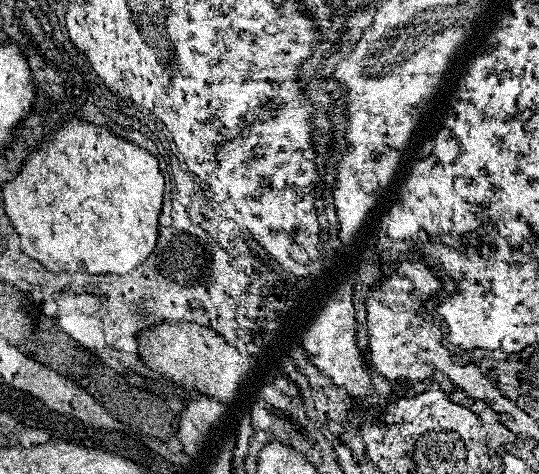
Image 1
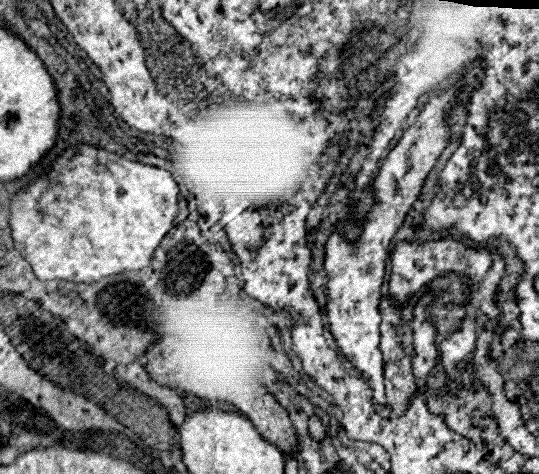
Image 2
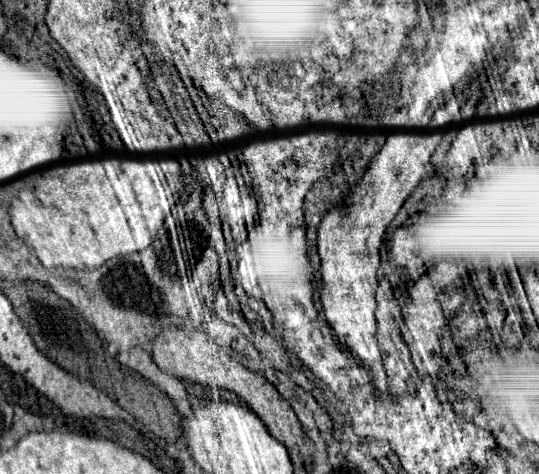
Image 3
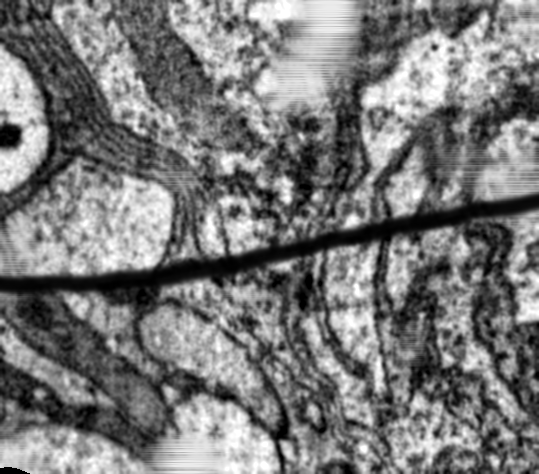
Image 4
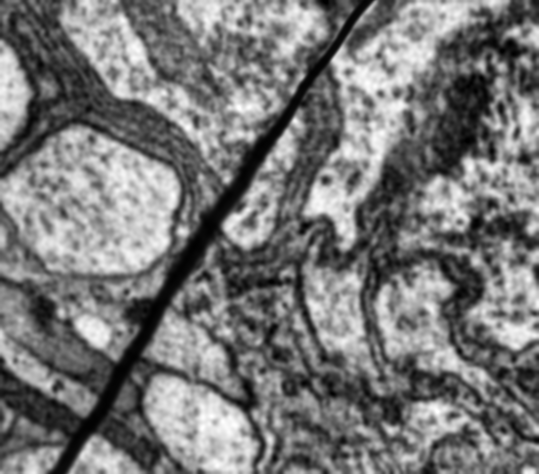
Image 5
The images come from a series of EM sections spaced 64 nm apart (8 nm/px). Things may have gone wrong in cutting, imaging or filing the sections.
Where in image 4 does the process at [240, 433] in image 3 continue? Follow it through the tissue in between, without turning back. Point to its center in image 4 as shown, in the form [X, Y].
[219, 439]

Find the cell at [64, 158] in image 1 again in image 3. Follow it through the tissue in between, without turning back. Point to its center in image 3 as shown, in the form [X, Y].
[98, 203]

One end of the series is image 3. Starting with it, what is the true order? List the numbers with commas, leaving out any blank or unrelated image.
3, 2, 4, 5, 1

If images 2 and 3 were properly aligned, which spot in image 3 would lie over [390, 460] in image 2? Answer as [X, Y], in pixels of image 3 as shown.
[398, 454]

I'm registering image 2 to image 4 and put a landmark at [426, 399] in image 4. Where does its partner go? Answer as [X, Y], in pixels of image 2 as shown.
[428, 415]

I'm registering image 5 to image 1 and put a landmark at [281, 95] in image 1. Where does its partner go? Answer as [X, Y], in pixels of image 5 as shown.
[287, 92]

